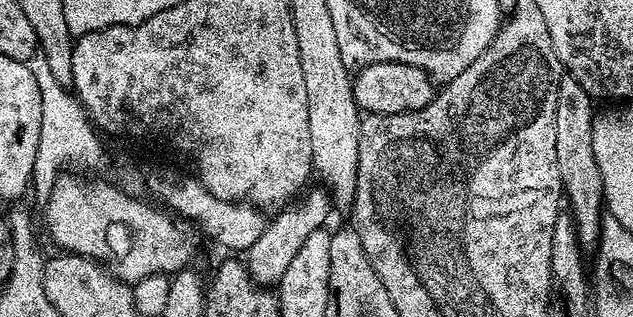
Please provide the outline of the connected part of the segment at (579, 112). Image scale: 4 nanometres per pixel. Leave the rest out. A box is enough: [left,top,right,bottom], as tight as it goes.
[557,75,605,250]

